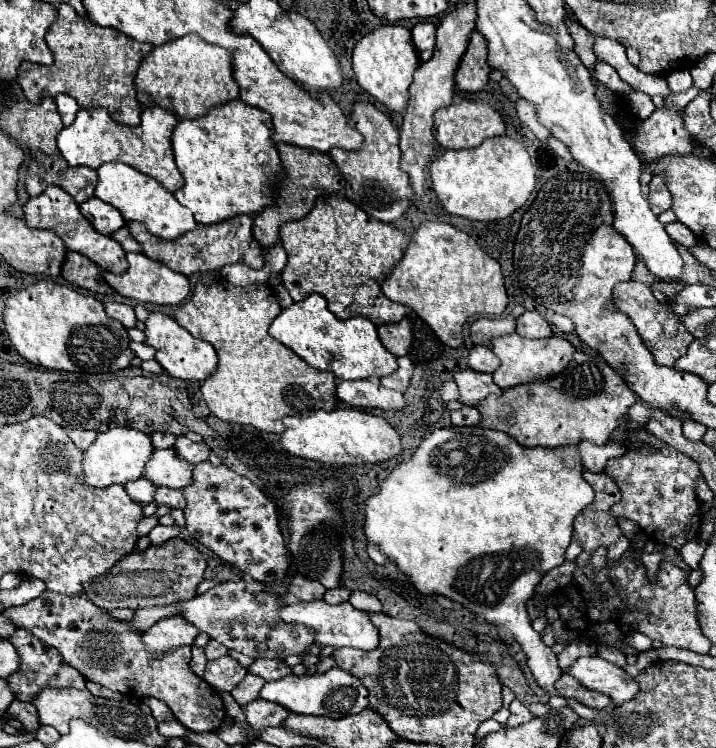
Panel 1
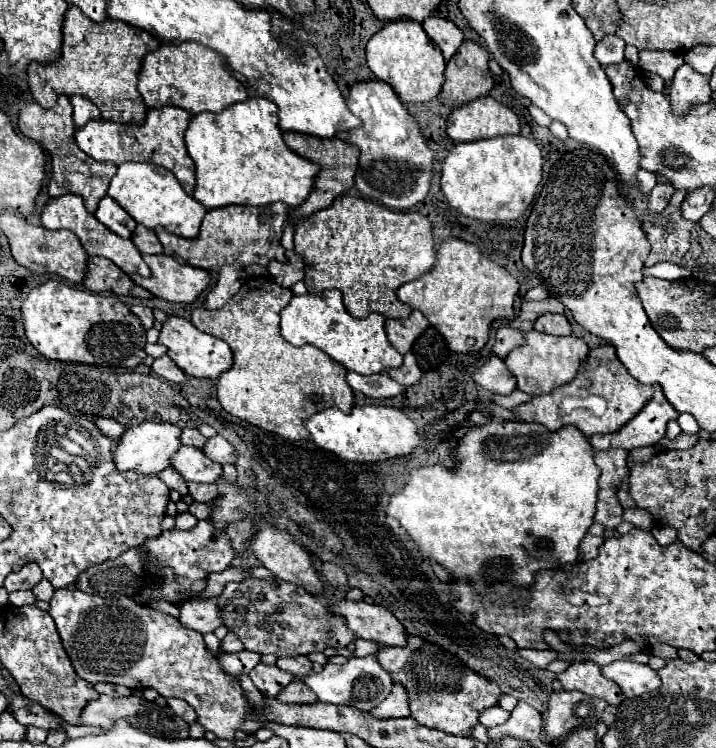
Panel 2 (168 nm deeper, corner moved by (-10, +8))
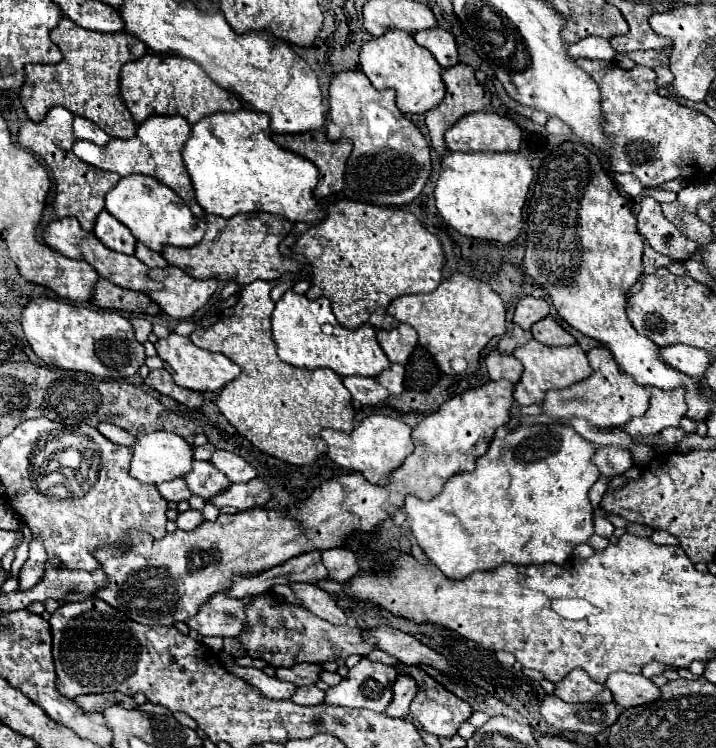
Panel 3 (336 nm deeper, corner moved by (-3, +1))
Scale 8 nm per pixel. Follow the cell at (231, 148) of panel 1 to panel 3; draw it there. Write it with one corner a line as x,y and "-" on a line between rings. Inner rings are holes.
250,109
214,113
192,125
182,157
192,179
196,201
206,213
228,219
236,213
266,211
292,223
312,223
320,217
320,207
314,197
318,183
314,163
278,147
270,139
270,133
270,117

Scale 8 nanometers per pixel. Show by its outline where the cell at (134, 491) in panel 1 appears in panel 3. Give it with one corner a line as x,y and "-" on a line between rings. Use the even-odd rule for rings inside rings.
174,479
174,481
166,481
164,485
156,485
156,489
160,493
166,495
168,501
174,501
174,503
180,503
180,501
188,501
190,499
190,489
186,487
184,479

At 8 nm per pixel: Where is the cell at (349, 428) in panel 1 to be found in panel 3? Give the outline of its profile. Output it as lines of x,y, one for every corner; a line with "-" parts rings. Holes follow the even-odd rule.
374,413
366,419
360,421
360,425
352,431
352,433
344,433
344,431
334,431
334,429
322,429
320,431
320,439
326,443
326,457
330,457
334,463
338,463
340,467
344,469
350,469
350,471
358,471
362,473
370,483
384,483
386,481
386,475
390,471
394,471
396,467
402,465
402,461
414,451
414,445
412,445
412,437
410,437
412,429
400,421
400,419
392,419
392,417
386,417
382,413

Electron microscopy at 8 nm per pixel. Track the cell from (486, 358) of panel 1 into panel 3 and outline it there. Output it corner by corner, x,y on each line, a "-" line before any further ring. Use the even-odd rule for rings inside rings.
514,327
510,333
506,333
506,335
500,337
500,341
496,343
494,349
500,351
500,353
510,355
510,353
514,353
516,347
520,347
522,343
528,343
530,339
532,339
532,333
530,331
522,331
520,327

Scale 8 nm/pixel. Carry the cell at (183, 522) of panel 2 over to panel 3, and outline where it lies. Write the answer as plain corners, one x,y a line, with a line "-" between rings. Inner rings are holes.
188,509
188,511
184,511
184,513
178,513
178,519
176,519
176,525
178,525
178,529
182,529
182,531
192,531
196,525
200,525
204,519
202,519
202,515
200,515
200,511
196,511
196,509

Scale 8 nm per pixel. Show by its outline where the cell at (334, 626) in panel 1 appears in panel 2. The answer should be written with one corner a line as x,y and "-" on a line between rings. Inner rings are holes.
341,600
337,606
333,606
333,612
343,616
355,636
363,640
375,640
385,646
407,644
407,632
403,624
385,606

